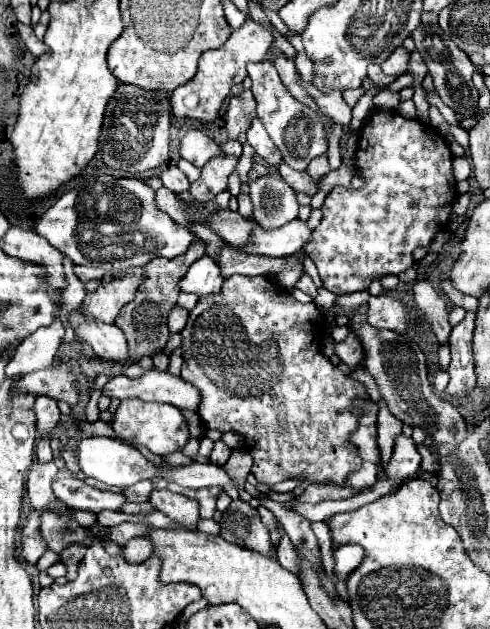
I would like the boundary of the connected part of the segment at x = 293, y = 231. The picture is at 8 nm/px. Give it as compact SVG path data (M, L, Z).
M294 219L292 223L286 223L280 229L262 229L256 231L256 243L252 247L246 247L248 253L260 253L268 257L286 257L292 253L298 253L306 241L310 239L312 229L306 221Z

